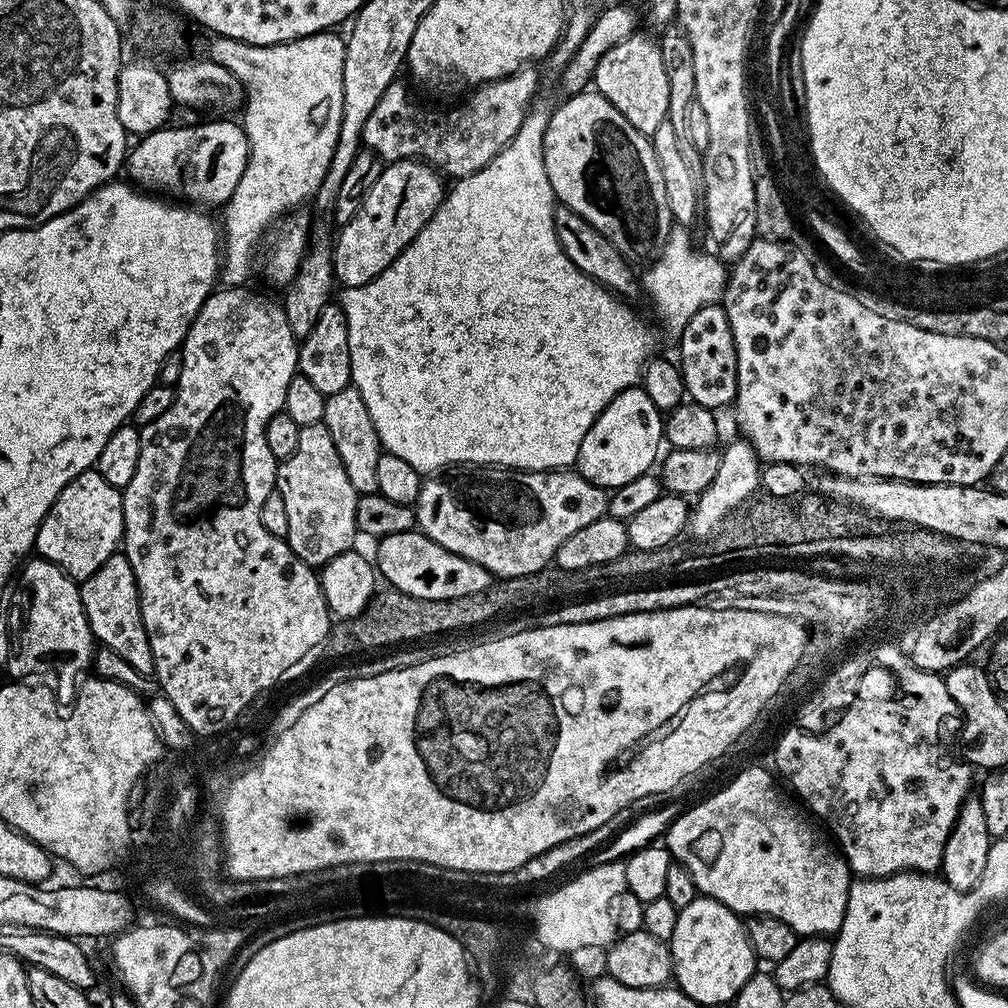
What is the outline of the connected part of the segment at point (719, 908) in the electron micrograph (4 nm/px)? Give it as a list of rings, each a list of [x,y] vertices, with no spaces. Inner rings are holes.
[[[697,895],[690,906],[679,909],[670,947],[675,983],[680,991],[694,998],[697,1006],[735,1001],[742,986],[758,970],[758,957],[748,940],[745,921],[709,896]]]

